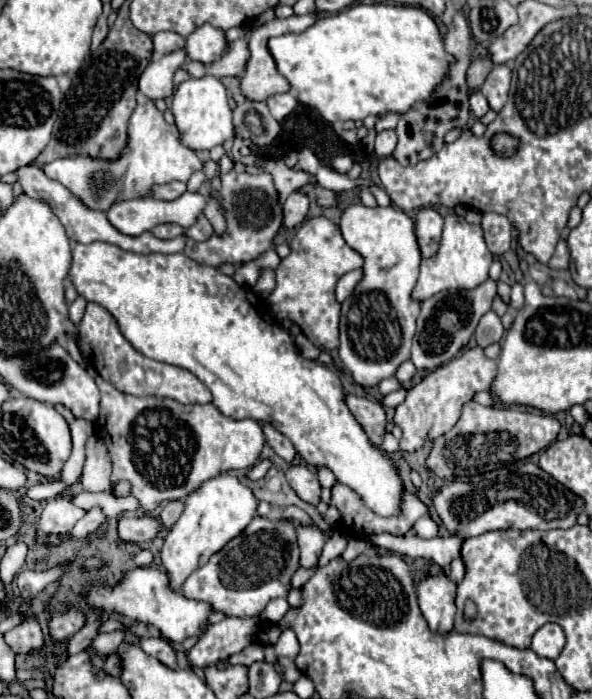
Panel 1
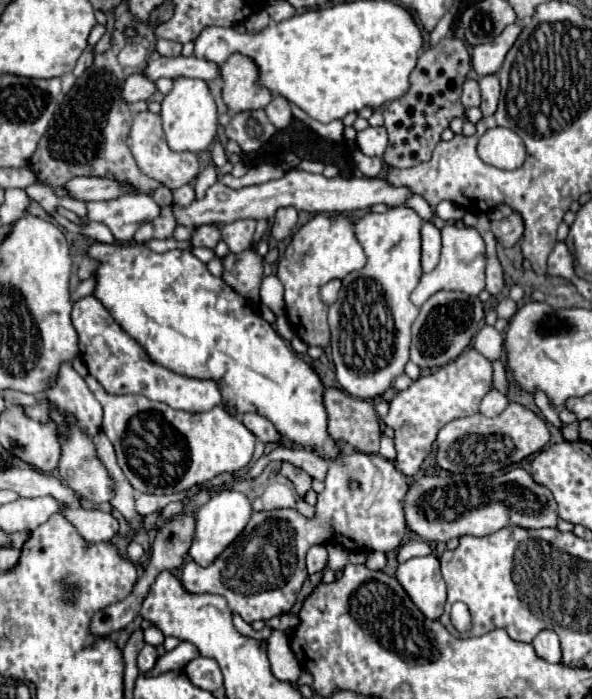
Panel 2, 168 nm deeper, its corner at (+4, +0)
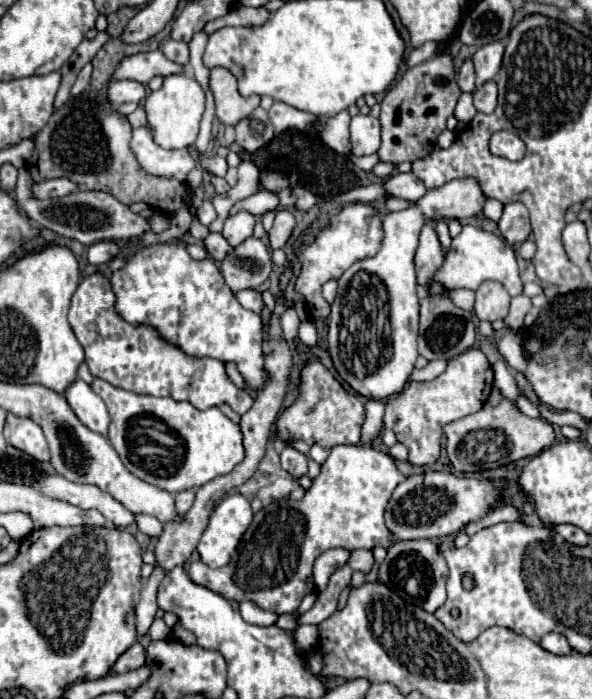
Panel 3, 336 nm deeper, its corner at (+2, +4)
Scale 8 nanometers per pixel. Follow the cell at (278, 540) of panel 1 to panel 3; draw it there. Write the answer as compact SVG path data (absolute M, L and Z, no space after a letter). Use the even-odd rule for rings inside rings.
M336 446L330 450L326 462L320 466L320 474L312 480L312 486L306 490L302 500L272 502L270 506L254 514L254 520L228 566L210 568L198 560L190 564L188 576L192 582L210 588L226 600L252 600L264 610L272 610L276 614L290 614L300 606L306 594L316 592L312 580L312 566L322 552L326 552L328 548L346 548L350 552L356 548L388 548L394 542L390 530L384 524L384 510L394 488L402 480L404 476L398 472L394 458L388 452L376 450L372 446Z

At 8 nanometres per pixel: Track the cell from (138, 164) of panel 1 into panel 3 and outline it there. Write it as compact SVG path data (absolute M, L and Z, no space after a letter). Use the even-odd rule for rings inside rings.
M148 126L134 128L130 148L140 166L152 176L164 176L184 182L186 174L196 166L186 150L164 150L152 140Z

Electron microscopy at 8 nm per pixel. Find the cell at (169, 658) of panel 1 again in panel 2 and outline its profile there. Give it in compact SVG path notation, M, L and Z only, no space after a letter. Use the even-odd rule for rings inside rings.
M144 644L142 650L138 652L138 668L140 668L140 672L148 672L148 670L152 670L154 664L156 664L156 660L158 660L158 652L156 652L156 648L150 646L150 644Z

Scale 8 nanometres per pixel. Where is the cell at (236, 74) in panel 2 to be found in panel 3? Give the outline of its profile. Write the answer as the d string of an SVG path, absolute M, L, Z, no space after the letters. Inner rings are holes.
M226 68L210 70L210 90L214 94L216 118L224 126L236 126L244 116L250 116L260 104L260 96L240 96L236 78Z

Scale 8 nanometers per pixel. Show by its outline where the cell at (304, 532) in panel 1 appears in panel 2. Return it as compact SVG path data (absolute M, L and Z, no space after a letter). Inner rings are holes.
M316 544L316 546L312 546L308 550L308 554L306 554L306 566L308 566L310 574L322 570L326 566L326 562L328 562L328 552L326 552L326 548L322 544Z

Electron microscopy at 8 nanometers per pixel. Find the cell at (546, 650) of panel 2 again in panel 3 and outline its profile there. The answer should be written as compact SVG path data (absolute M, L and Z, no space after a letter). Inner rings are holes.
M556 632L546 634L546 636L542 638L540 646L542 646L544 650L552 652L552 654L570 654L570 652L572 652L568 640L564 640L564 636L562 636L562 634L556 634Z

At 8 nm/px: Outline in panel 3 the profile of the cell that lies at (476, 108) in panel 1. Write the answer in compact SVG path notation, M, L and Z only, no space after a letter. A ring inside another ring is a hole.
M464 60L462 66L458 68L458 86L462 92L474 92L474 82L476 82L476 74L474 74L474 66L472 60Z

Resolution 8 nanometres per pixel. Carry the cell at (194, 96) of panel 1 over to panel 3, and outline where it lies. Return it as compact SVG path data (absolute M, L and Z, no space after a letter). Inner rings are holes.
M188 74L166 76L162 88L150 92L144 102L148 128L152 128L156 144L160 144L162 148L186 148L194 144L198 136L200 118L204 114L204 104L206 104L204 90L194 78L190 78Z

